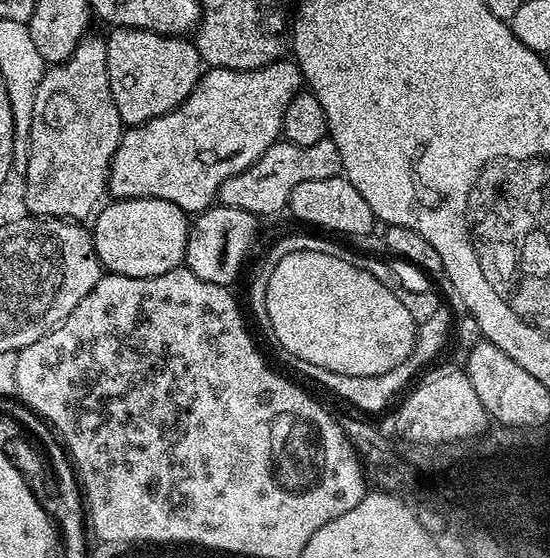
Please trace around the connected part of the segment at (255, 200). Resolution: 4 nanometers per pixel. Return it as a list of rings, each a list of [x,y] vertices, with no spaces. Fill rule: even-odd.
[[[282,138],[278,143],[268,146],[252,166],[240,170],[240,174],[232,174],[220,186],[217,203],[224,207],[235,207],[238,210],[251,212],[254,217],[270,216],[287,207],[292,190],[300,186],[300,182],[308,182],[316,178],[332,178],[342,172],[340,150],[336,150],[336,142],[325,138],[315,145],[302,146]]]

